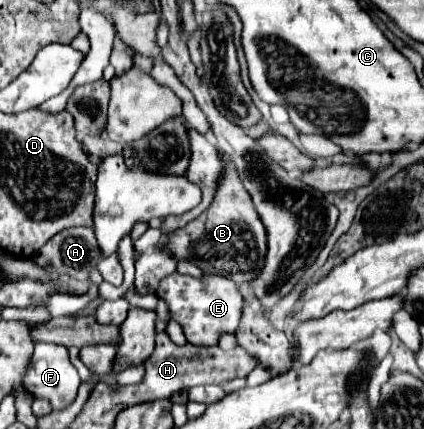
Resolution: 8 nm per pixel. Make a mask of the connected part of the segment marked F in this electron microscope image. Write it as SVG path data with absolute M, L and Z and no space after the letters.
M35 341L31 365L27 369L27 377L23 377L23 385L27 385L27 393L31 393L35 399L47 399L51 403L53 411L61 411L75 401L79 383L81 383L81 379L79 379L79 373L69 359L67 347Z

